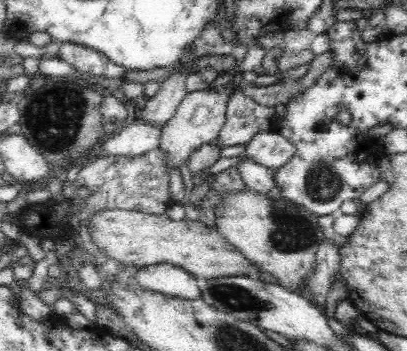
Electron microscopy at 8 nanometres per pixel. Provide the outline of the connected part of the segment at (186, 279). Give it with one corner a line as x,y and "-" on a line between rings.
157,264
139,268
133,281
152,293
197,300
202,297
196,278
176,265

